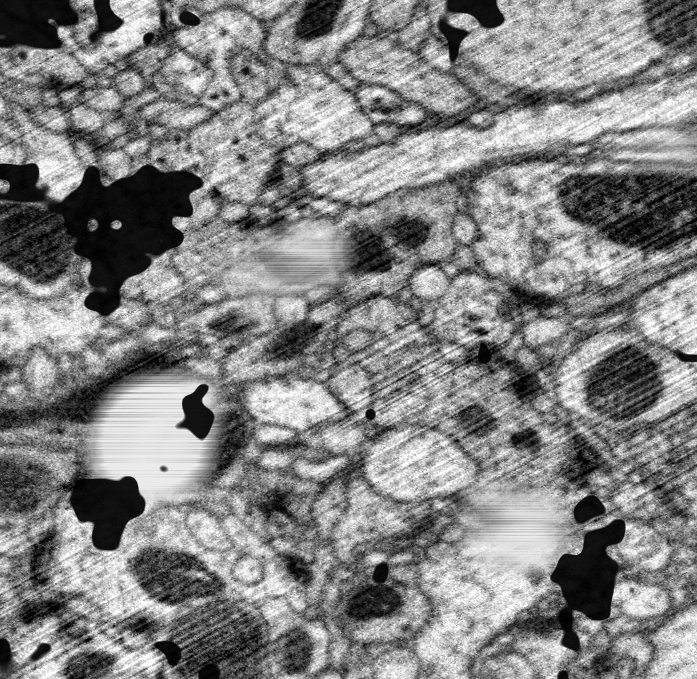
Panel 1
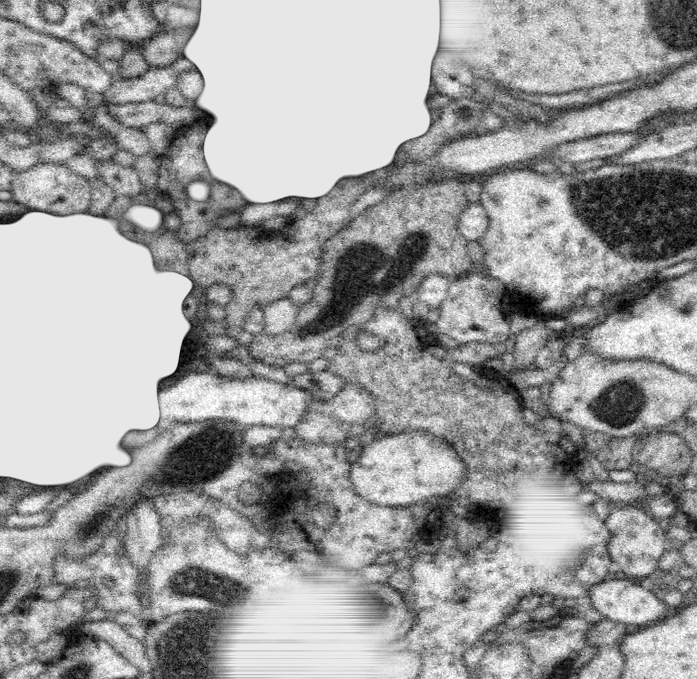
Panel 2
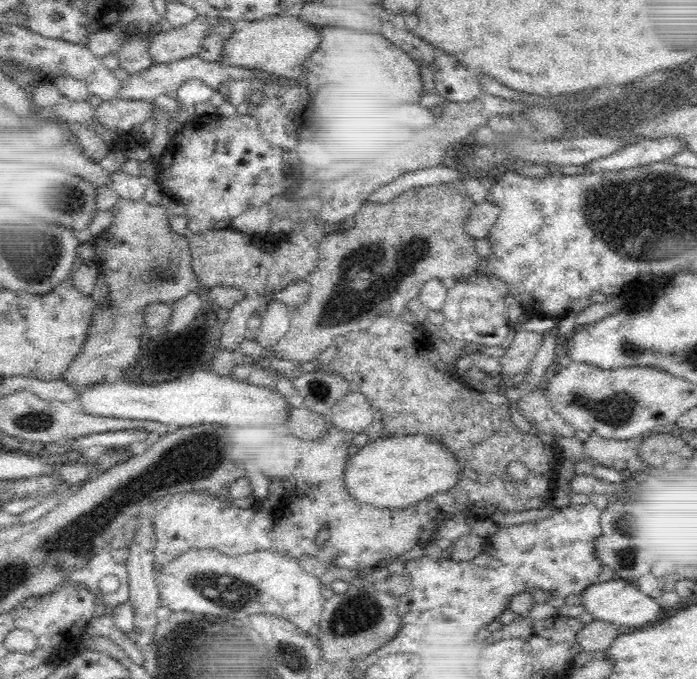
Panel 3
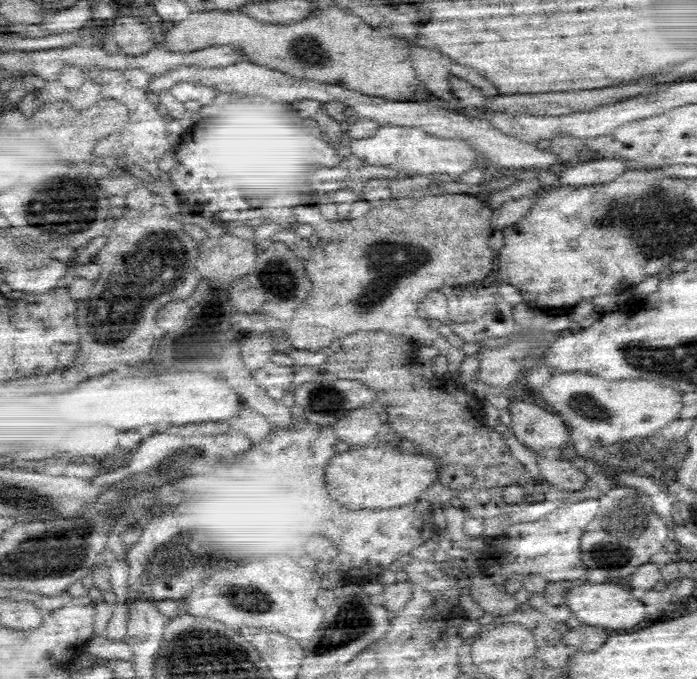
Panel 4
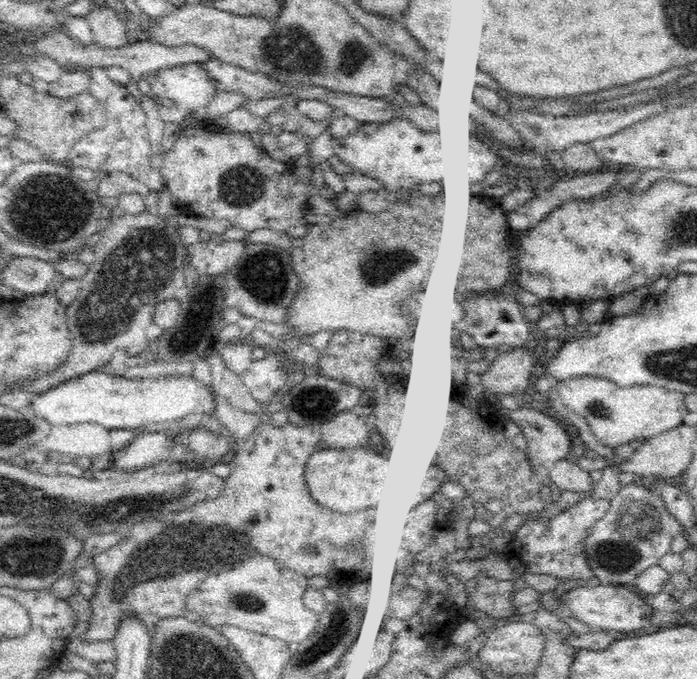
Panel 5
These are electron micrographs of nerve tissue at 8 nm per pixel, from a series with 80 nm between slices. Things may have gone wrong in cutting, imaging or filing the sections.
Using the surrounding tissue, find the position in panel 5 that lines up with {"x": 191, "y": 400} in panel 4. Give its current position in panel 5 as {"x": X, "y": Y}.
{"x": 179, "y": 398}

